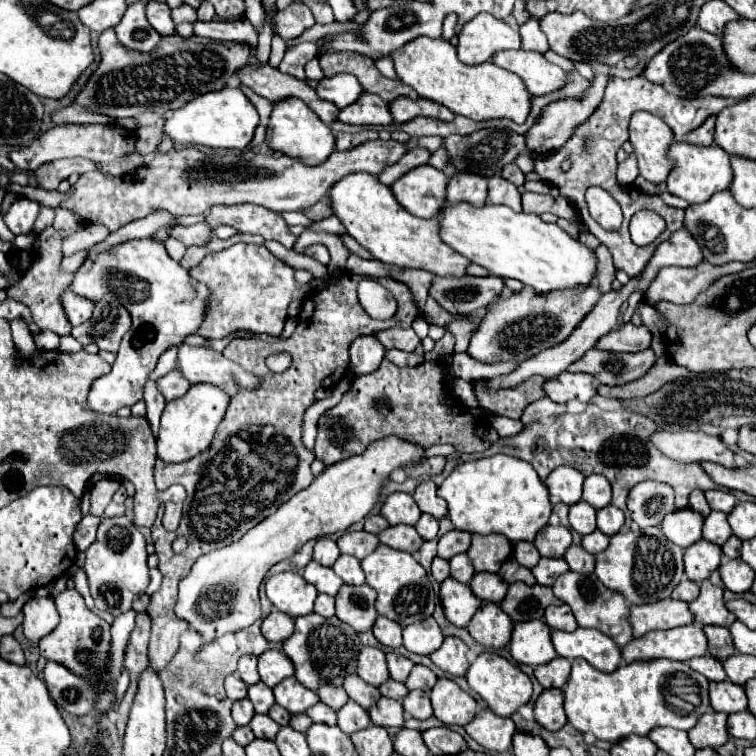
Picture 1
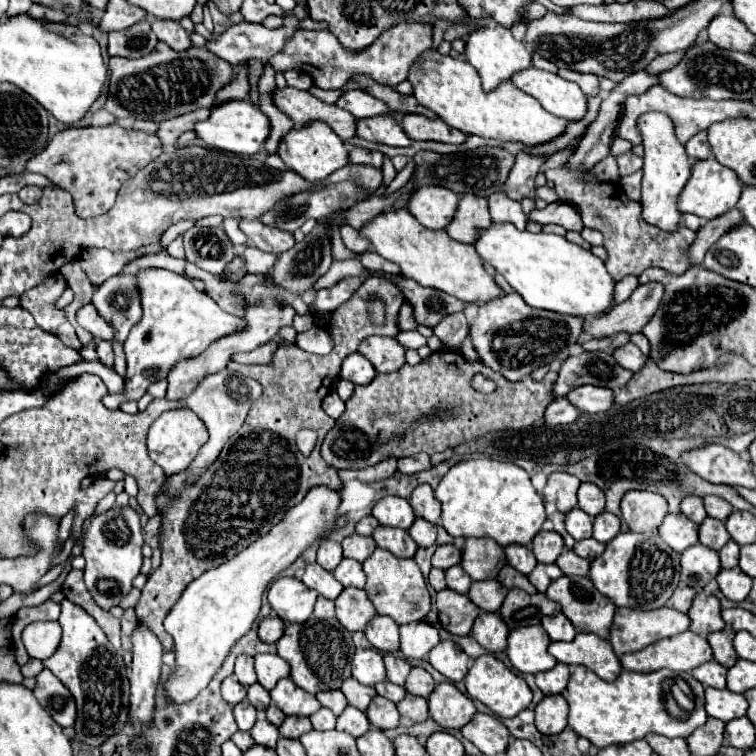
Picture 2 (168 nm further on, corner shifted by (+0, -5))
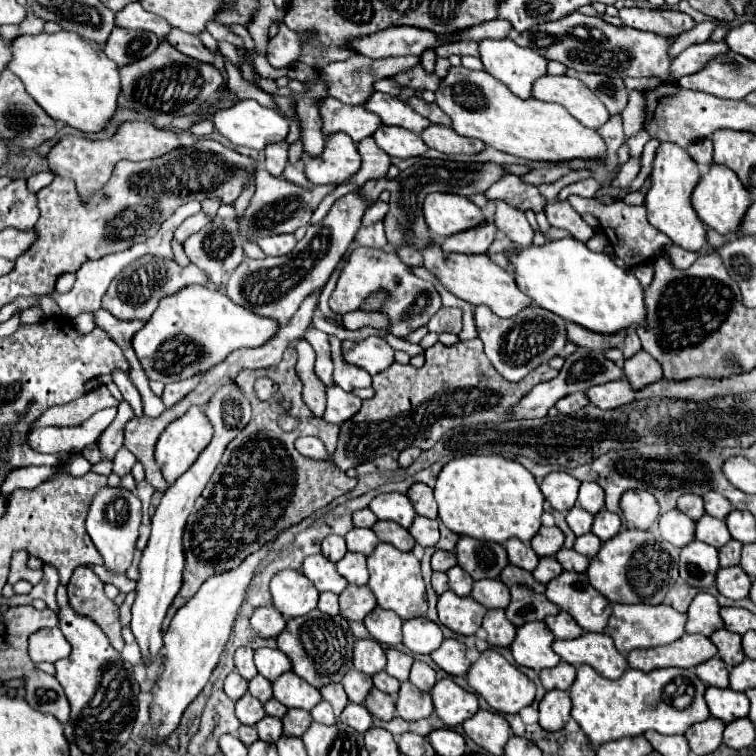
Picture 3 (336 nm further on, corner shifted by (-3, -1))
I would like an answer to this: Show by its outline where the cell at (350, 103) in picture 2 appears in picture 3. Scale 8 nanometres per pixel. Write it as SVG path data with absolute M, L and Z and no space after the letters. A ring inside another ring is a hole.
M387 93L371 95L371 99L365 103L365 107L369 111L377 113L385 125L403 127L403 129L407 129L411 133L417 133L417 135L431 125L429 119L415 113L405 101L395 99L391 95L387 95Z

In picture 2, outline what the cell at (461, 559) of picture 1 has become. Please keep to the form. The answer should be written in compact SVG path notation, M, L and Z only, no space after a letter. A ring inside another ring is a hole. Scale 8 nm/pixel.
M456 565L456 567L446 571L446 583L448 583L450 589L454 589L458 593L468 593L472 579L466 575L466 571L460 565Z

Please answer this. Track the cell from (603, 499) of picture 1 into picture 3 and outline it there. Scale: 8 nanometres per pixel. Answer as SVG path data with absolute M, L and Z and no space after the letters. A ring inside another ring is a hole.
M581 483L577 503L579 503L585 511L589 511L591 515L595 515L595 513L599 513L599 511L603 509L603 505L605 505L605 493L603 493L603 489L601 489L599 485L595 485L595 483Z

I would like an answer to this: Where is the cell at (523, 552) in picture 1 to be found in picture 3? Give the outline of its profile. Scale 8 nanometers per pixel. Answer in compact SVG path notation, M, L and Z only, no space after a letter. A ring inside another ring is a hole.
M509 539L505 543L505 549L507 549L509 563L511 565L517 565L517 567L521 567L525 571L533 571L537 567L537 563L539 563L539 557L531 549L531 545L521 543L519 539Z

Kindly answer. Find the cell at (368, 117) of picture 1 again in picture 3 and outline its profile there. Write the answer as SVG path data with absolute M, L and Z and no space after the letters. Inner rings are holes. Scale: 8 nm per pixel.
M381 125L373 137L389 157L409 159L423 157L427 153L427 145L423 143L423 139L411 131L403 131L401 127Z

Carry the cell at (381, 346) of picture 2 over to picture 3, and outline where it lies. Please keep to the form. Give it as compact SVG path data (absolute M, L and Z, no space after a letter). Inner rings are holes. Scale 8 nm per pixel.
M367 337L365 341L357 343L349 351L341 351L343 361L365 369L369 375L375 375L387 369L393 363L393 349L381 337Z

